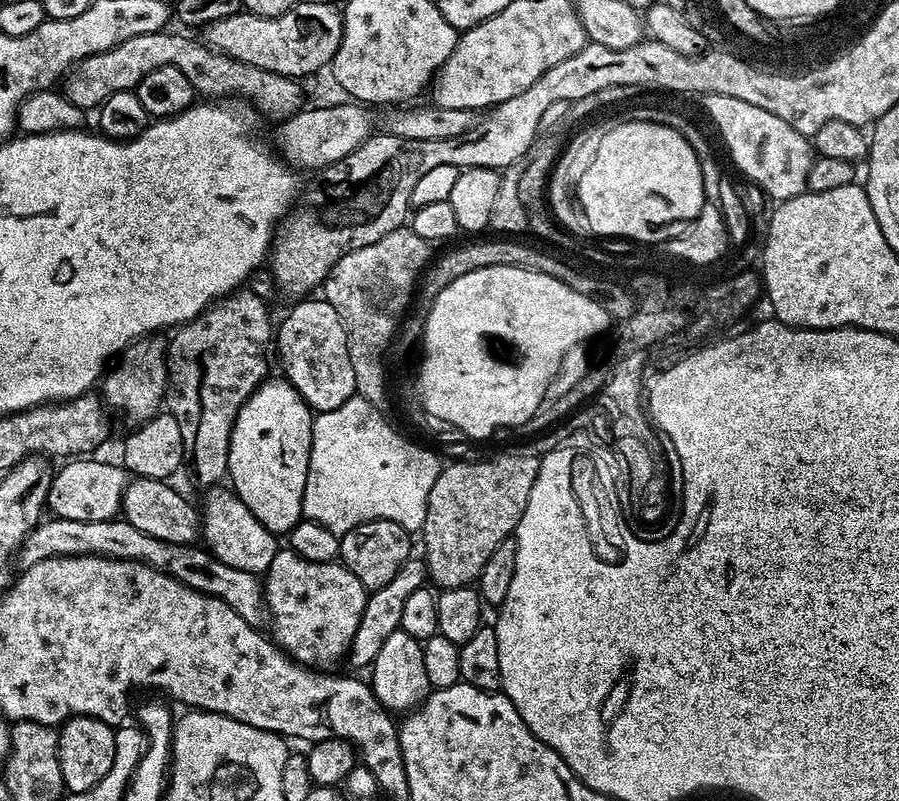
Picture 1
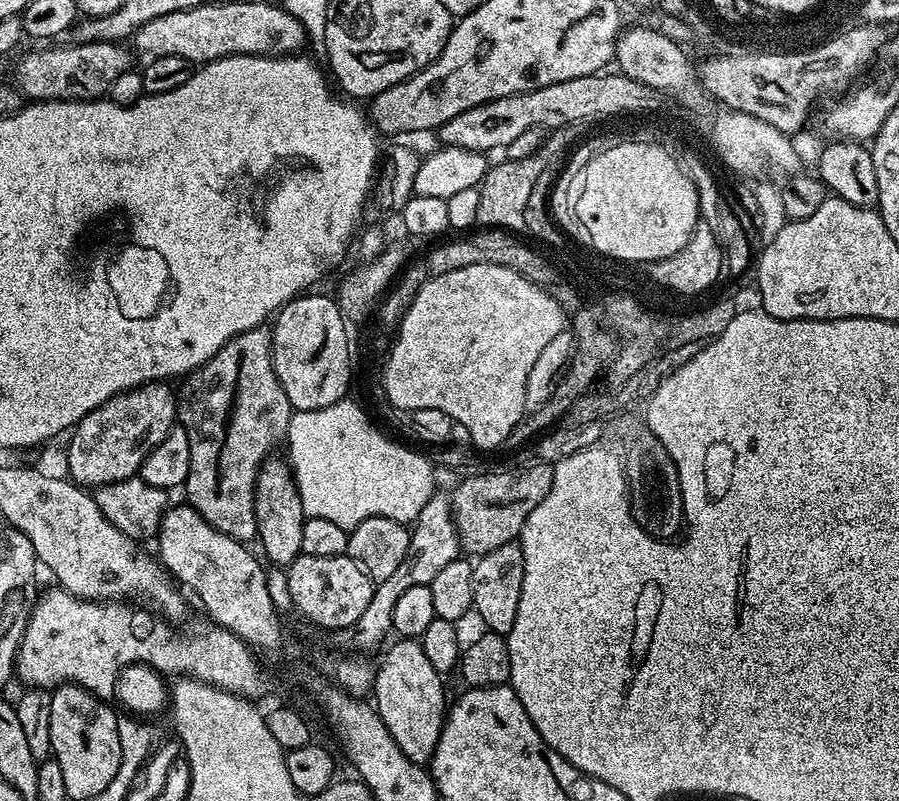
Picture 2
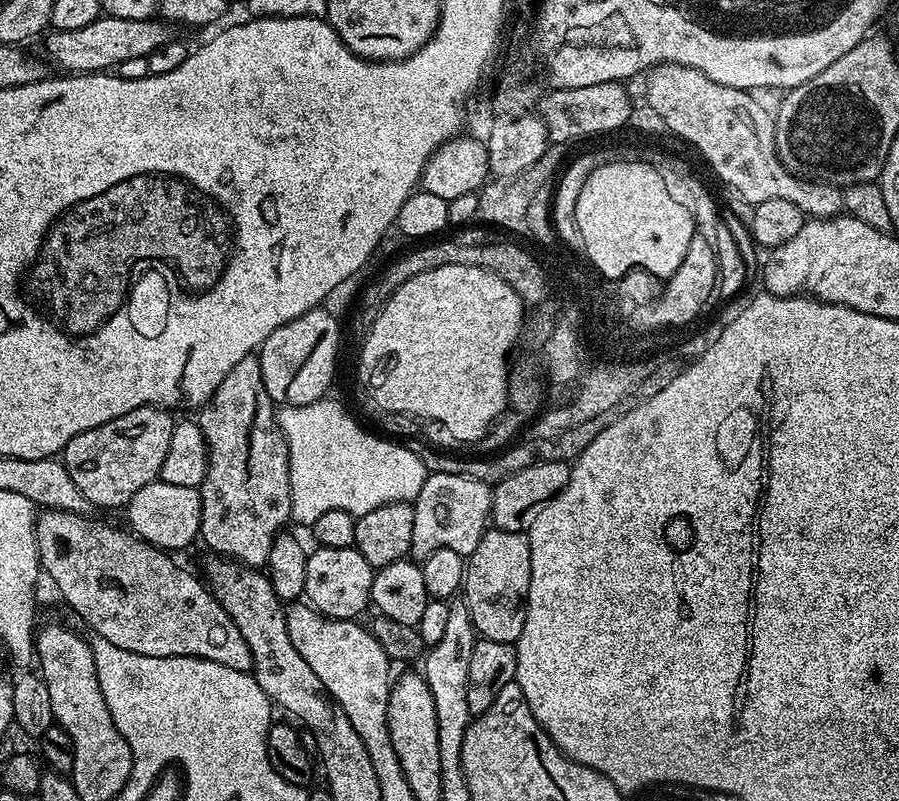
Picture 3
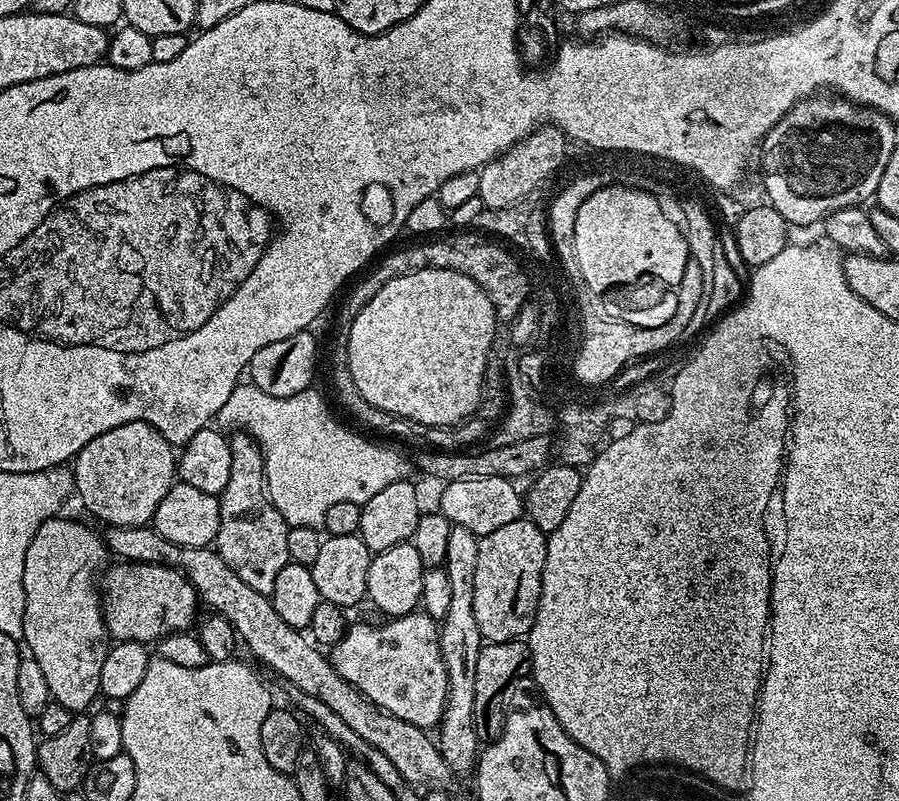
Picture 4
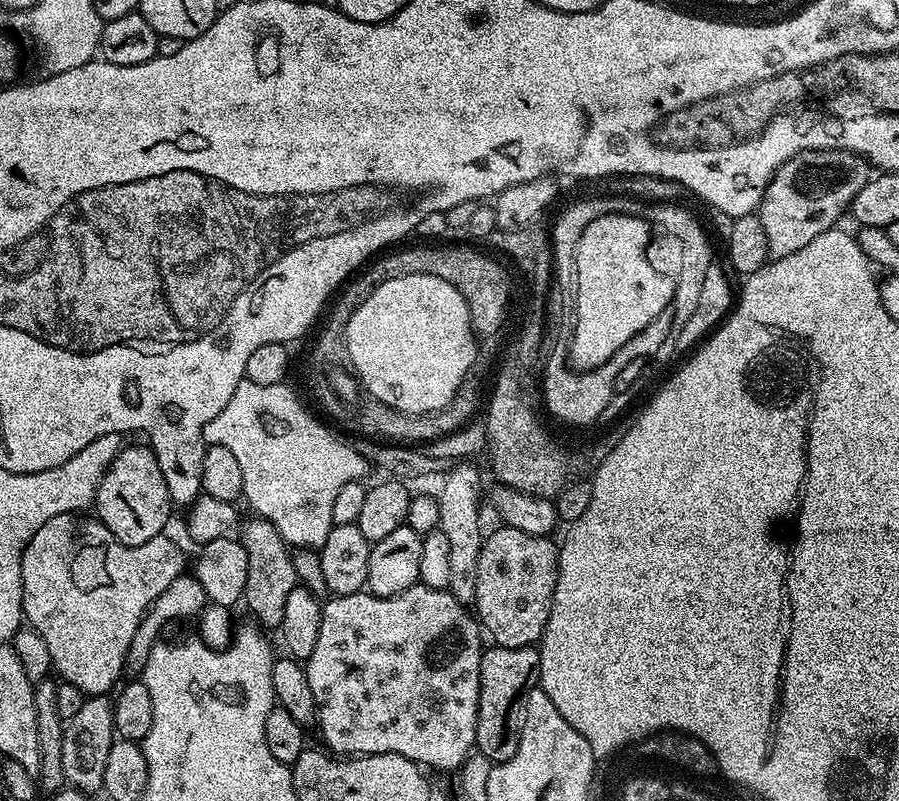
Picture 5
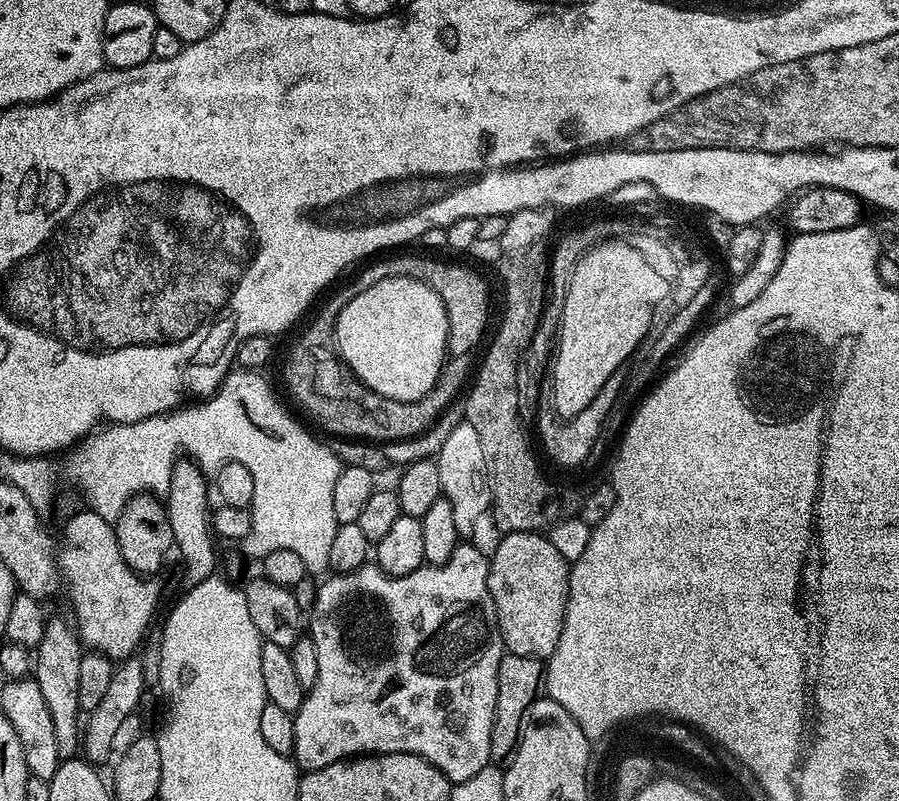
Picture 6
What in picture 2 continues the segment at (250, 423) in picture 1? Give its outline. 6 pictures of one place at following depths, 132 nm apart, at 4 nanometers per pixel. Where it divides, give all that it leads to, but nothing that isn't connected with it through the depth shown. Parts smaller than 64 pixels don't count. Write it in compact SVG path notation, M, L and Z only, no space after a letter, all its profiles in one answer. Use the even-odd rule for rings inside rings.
M269 458L260 465L260 470L256 473L254 514L258 544L264 547L263 559L269 565L287 569L294 558L302 554L302 526L306 519L302 510L302 498L298 494L298 486L287 459Z

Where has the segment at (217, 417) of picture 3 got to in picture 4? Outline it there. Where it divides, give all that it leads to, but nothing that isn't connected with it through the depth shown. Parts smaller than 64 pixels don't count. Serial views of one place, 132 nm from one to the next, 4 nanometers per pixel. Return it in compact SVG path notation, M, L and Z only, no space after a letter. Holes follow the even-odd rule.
M247 434L232 436L230 443L230 480L226 482L226 490L222 490L218 497L220 502L220 529L214 541L214 547L218 555L224 559L226 566L246 582L258 594L271 597L274 590L274 582L278 579L278 573L290 562L288 556L288 532L290 525L278 514L278 510L268 501L268 494L264 486L264 455L260 445Z

